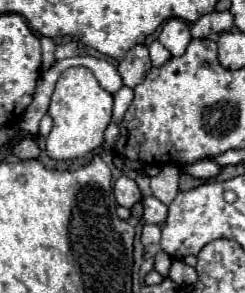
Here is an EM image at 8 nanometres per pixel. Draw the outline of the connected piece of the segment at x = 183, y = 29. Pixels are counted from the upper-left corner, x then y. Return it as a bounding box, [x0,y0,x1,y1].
[158,18,192,56]

